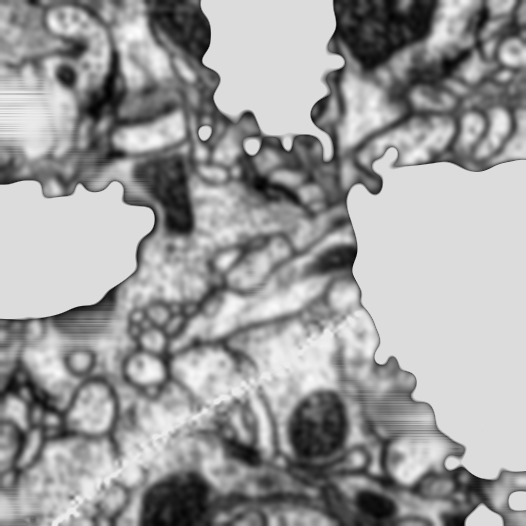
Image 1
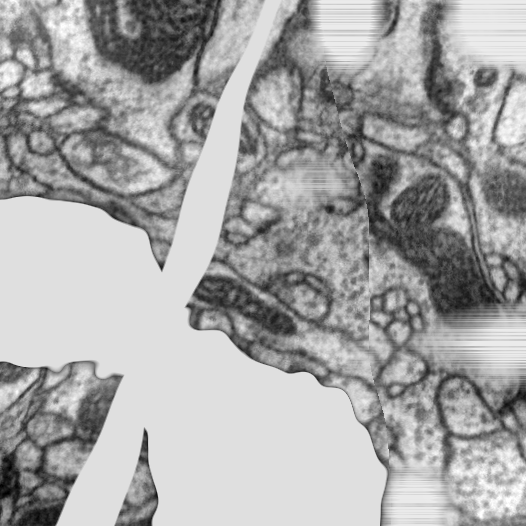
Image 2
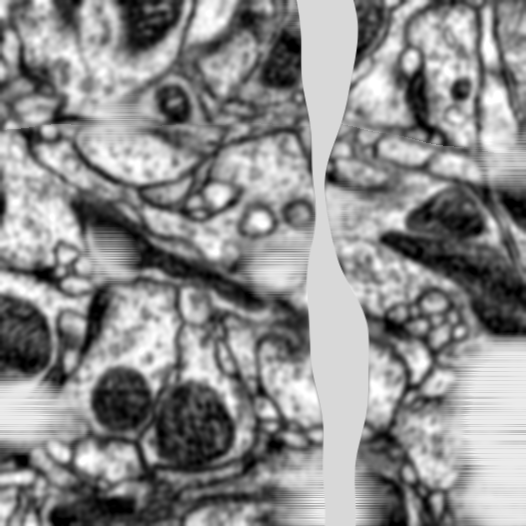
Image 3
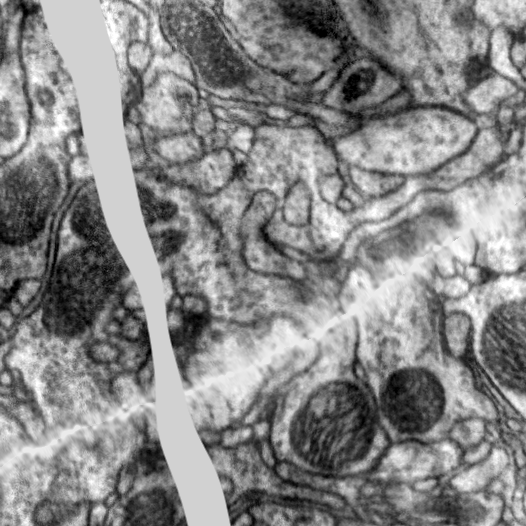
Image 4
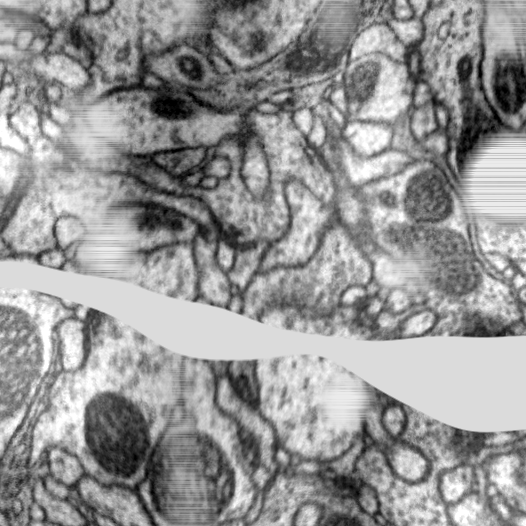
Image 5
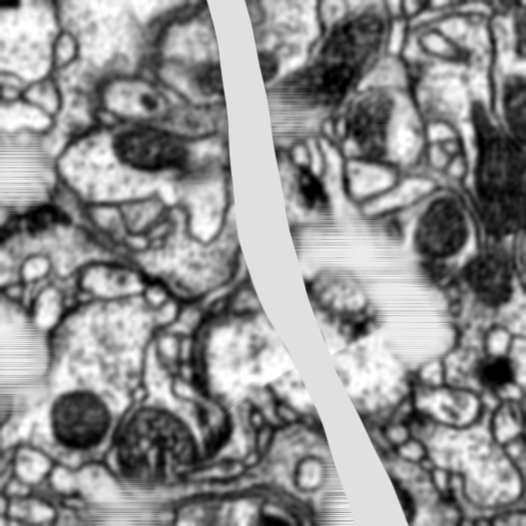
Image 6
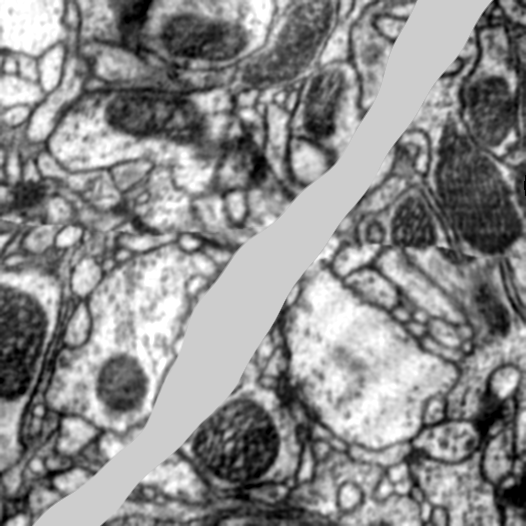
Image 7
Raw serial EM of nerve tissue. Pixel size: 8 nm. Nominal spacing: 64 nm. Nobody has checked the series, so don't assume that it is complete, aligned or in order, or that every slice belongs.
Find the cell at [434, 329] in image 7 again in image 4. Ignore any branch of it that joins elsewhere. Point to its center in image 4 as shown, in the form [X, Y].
[131, 328]

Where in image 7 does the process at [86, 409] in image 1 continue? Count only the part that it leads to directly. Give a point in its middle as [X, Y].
[498, 452]

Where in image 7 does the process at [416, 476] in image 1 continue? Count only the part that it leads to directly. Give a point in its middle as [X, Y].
[170, 475]

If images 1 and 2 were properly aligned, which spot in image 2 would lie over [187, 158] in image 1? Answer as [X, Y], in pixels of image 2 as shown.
[361, 152]

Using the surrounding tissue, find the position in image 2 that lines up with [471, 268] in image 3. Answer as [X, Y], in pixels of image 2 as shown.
[433, 256]

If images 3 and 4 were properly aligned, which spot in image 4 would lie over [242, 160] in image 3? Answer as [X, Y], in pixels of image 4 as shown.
[307, 149]

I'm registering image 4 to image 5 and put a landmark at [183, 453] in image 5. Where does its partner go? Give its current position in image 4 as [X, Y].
[344, 398]

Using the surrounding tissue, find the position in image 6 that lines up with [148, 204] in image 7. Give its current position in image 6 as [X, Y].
[159, 254]

